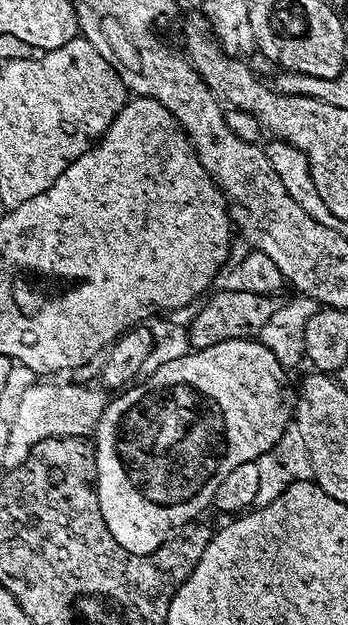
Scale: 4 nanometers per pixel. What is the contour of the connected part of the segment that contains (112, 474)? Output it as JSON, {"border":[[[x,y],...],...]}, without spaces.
{"border":[[[230,340],[214,344],[214,348],[192,350],[181,359],[162,364],[147,377],[105,405],[94,431],[102,520],[106,520],[110,536],[131,554],[154,553],[189,522],[199,519],[200,513],[213,505],[215,492],[226,476],[238,464],[255,462],[270,452],[294,414],[284,383],[286,371],[274,360],[274,352],[258,340]]]}

